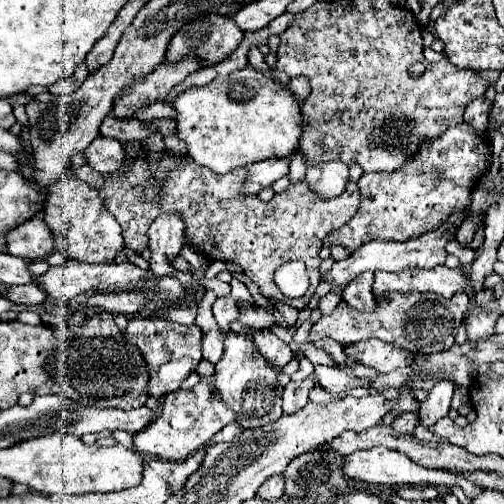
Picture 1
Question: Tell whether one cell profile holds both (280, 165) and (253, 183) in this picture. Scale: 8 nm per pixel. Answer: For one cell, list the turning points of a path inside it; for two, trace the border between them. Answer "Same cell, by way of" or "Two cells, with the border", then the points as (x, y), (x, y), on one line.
Same cell, by way of (265, 172)

